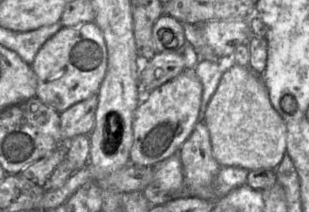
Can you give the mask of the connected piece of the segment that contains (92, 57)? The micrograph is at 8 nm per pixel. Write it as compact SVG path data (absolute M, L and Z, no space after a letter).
M95 22L62 27L37 52L31 67L37 78L36 97L58 113L98 93L107 69L107 47Z

